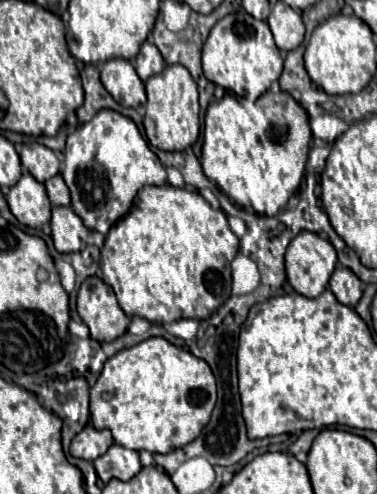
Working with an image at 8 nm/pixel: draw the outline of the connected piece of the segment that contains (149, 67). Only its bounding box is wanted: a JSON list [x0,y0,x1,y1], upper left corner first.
[134,40,164,80]

